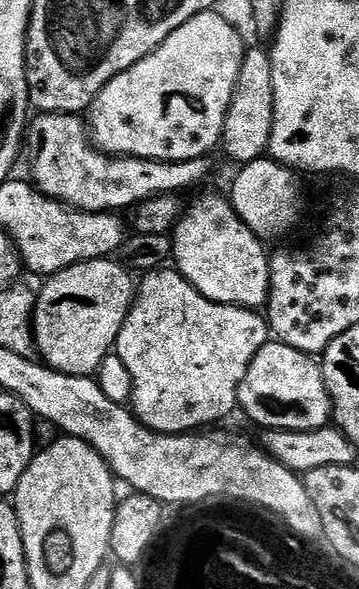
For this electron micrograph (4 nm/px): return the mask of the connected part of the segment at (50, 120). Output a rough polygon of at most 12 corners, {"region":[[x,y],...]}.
{"region":[[78,115],[30,121],[30,179],[76,212],[134,209],[182,193],[210,155],[112,158]]}

